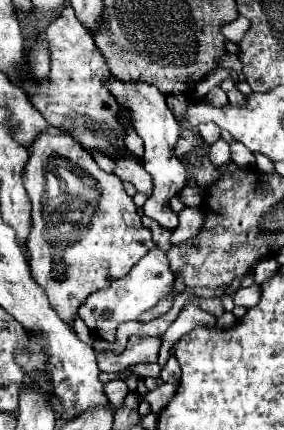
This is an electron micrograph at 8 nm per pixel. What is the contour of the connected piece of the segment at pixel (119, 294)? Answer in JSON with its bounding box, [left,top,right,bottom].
[79,249,171,341]

